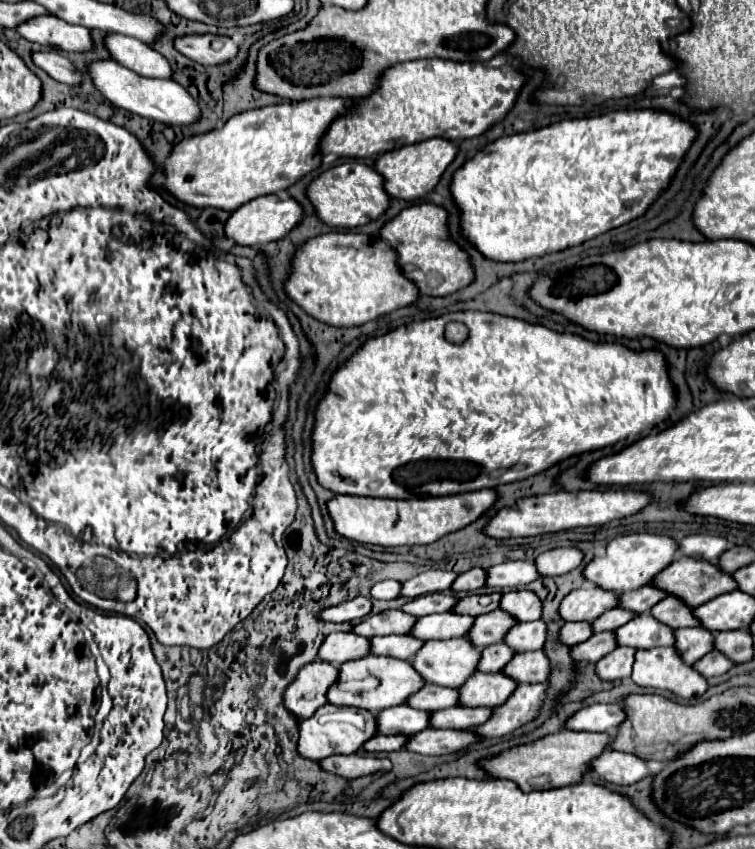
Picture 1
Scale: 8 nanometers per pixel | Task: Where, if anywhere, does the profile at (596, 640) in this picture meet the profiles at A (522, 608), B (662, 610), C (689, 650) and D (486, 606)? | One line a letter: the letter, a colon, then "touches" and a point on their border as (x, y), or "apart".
A: apart
B: apart
C: apart
D: apart

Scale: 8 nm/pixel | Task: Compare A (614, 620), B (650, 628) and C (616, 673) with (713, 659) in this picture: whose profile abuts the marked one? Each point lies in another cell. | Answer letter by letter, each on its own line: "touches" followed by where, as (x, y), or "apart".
A: apart
B: apart
C: apart

